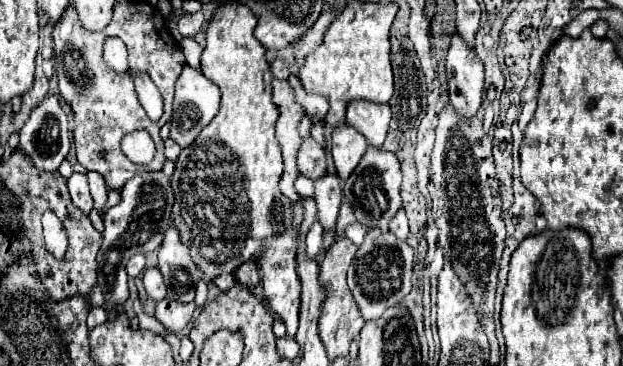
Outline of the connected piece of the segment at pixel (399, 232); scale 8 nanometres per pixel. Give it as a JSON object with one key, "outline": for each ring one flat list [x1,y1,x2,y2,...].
{"outline":[[399,209,397,215,391,219,391,223,389,223,389,231,395,233,397,239,403,239,403,241,407,239,409,225,407,225,407,217,405,217,405,211,403,211,403,209]]}

